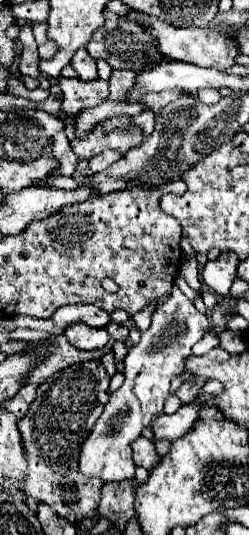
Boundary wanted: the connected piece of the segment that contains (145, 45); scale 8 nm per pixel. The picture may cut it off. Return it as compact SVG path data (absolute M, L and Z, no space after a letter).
M107 20L105 26L101 26L93 38L87 44L87 52L93 58L103 58L111 64L113 70L141 70L141 68L153 68L159 64L159 50L155 46L155 40L137 24L127 20Z

